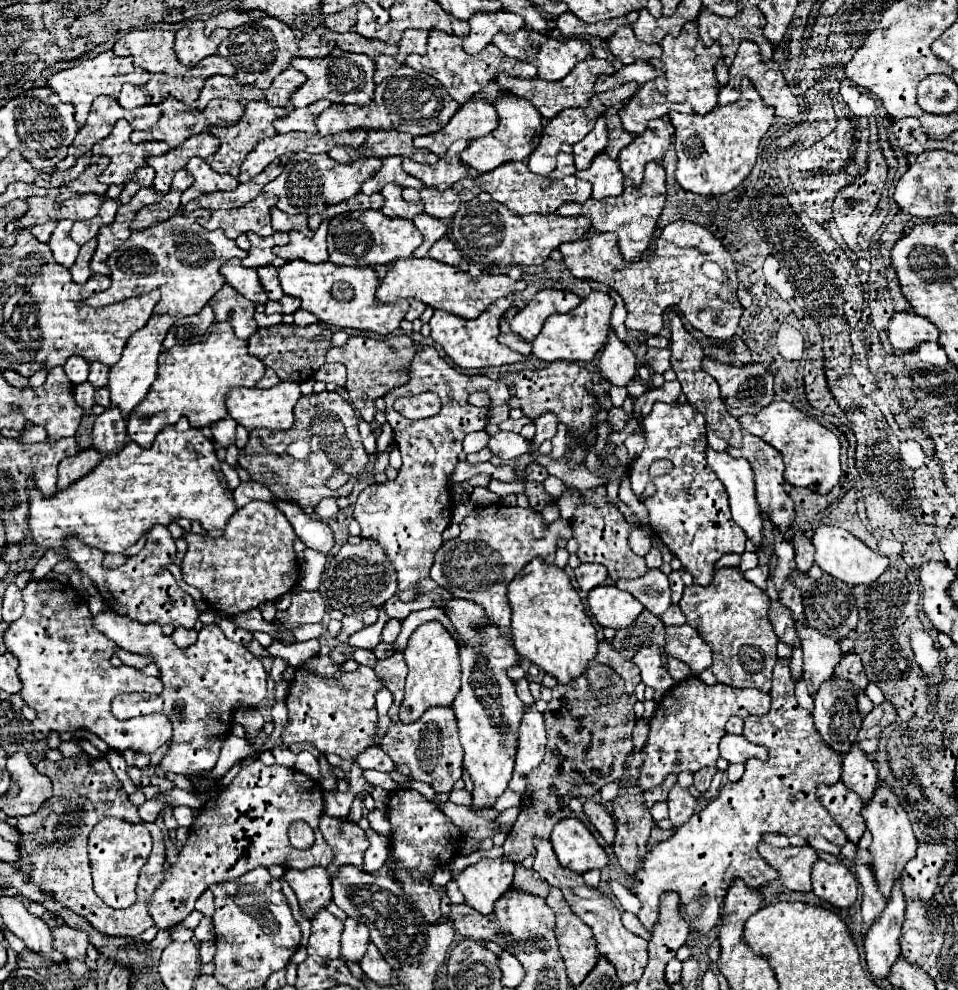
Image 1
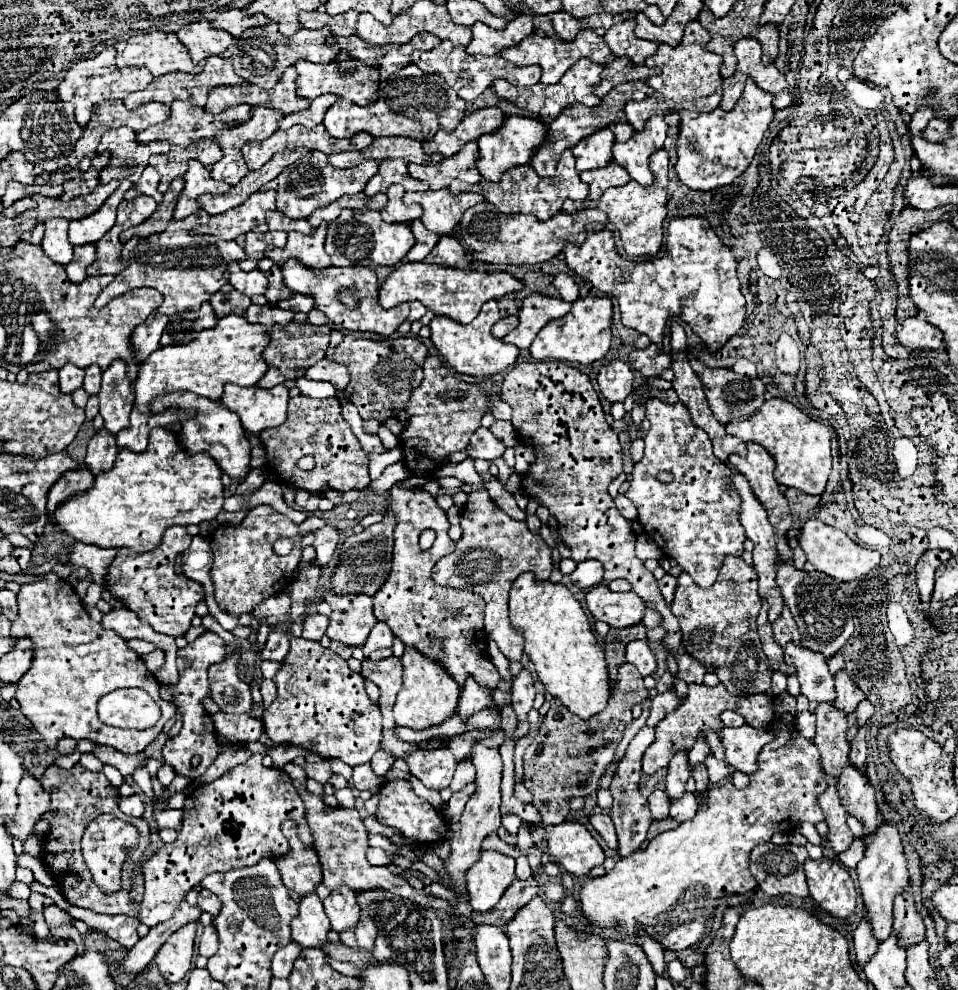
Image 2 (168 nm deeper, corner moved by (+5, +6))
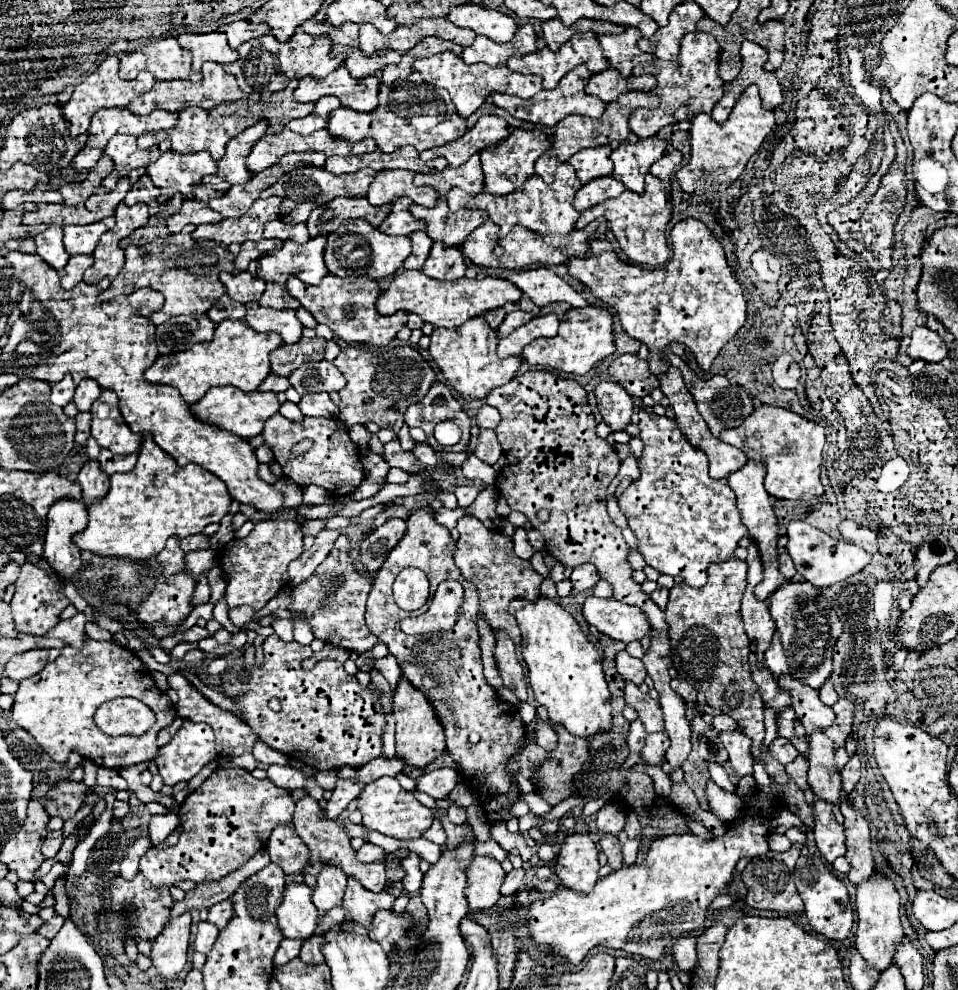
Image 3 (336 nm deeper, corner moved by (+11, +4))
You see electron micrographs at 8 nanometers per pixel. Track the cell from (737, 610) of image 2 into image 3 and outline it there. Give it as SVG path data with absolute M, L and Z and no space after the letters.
M730 558L726 562L716 562L708 568L708 582L702 588L692 588L684 582L678 582L670 588L670 600L666 606L666 622L670 624L670 644L672 644L672 662L682 678L686 678L696 690L706 694L706 702L710 706L718 706L728 716L732 716L740 730L752 738L752 754L762 756L766 772L782 786L786 794L786 802L790 806L798 806L798 816L806 826L814 826L812 810L800 794L798 786L786 776L784 766L762 752L764 740L764 702L760 692L756 690L756 682L752 682L748 652L750 638L742 626L740 618L740 600L746 590L746 562L738 558Z

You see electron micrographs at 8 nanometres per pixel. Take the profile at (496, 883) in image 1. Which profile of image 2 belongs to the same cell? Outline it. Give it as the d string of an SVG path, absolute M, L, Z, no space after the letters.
M482 852L480 860L466 872L470 904L478 912L492 910L514 880L514 858L500 852Z

